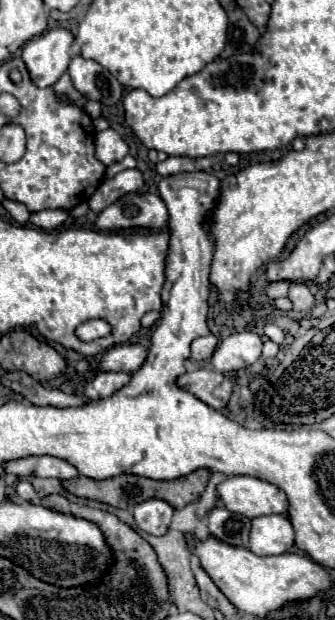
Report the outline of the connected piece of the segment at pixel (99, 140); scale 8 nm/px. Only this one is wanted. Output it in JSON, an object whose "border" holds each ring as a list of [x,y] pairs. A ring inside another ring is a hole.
{"border":[[[112,128],[104,130],[104,132],[98,132],[96,138],[94,138],[94,146],[96,146],[96,158],[104,166],[116,164],[116,162],[120,162],[128,154],[126,142]]]}

